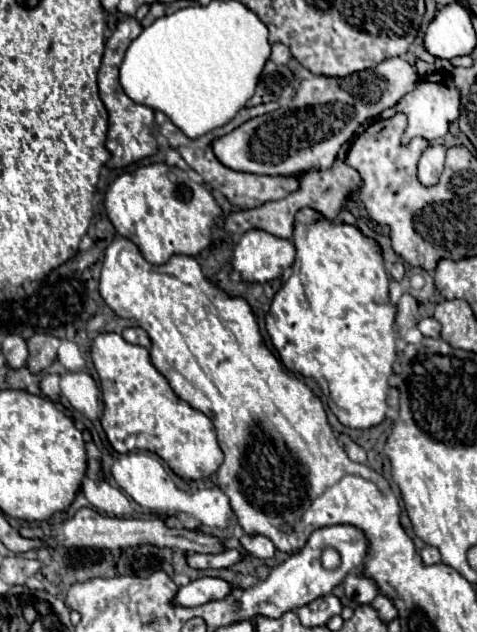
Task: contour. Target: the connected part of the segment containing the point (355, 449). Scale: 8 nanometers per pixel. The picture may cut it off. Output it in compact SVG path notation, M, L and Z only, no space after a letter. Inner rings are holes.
M339 433L339 439L345 443L345 449L347 449L347 455L351 461L357 461L357 463L365 463L367 461L367 455L365 455L365 449L359 447L351 437Z

